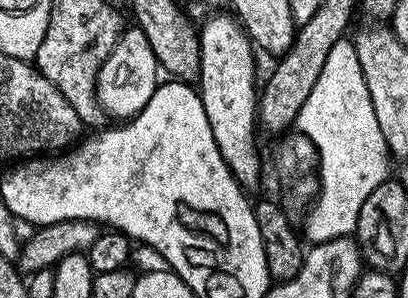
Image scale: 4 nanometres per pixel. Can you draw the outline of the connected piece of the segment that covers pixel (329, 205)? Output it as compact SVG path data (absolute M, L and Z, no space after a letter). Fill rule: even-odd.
M348 38L339 40L331 53L327 53L327 61L323 61L323 73L319 73L319 81L315 81L311 97L303 101L303 109L299 109L295 127L315 145L319 168L319 190L308 208L310 211L305 219L305 231L303 227L304 238L309 238L308 242L315 244L326 243L344 235L352 236L357 229L359 209L363 209L363 201L371 197L371 189L390 178L391 156L383 137L383 129L379 129L379 121L375 118L375 105L371 105L367 81L363 81L363 69L359 65L356 46Z

